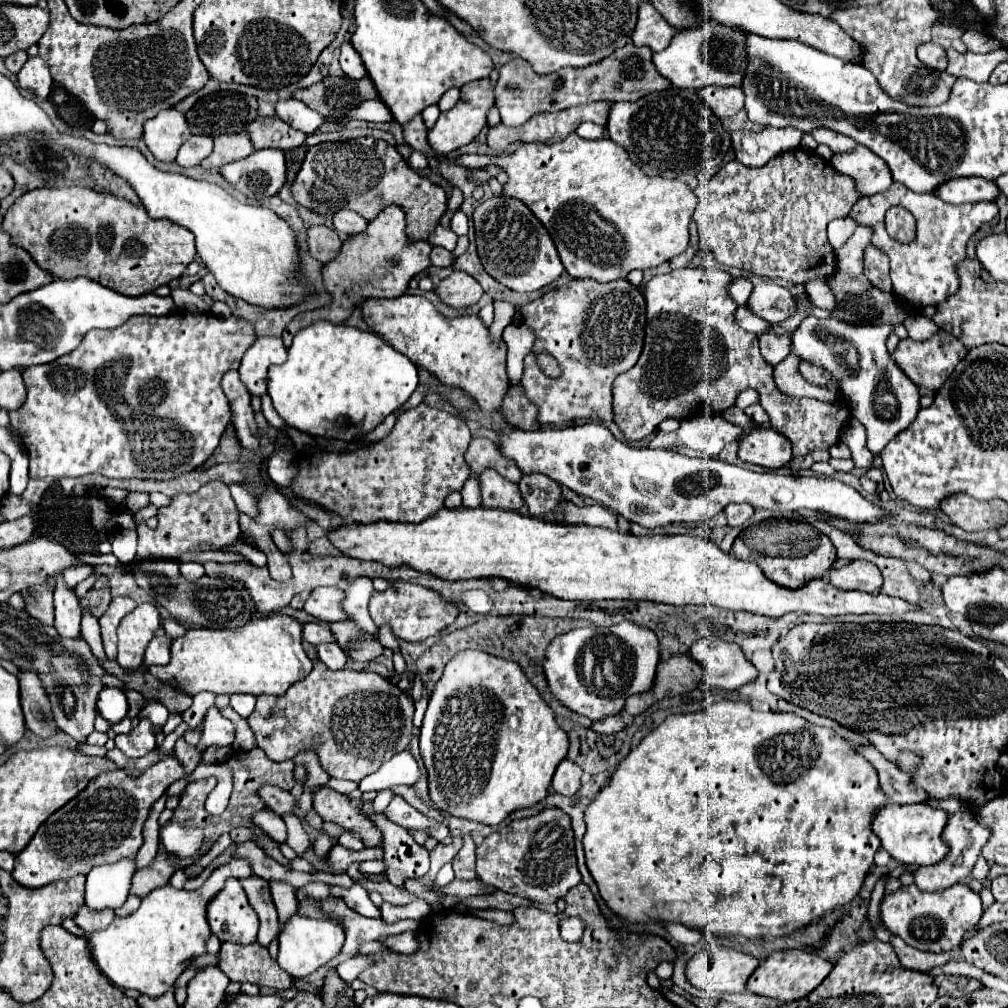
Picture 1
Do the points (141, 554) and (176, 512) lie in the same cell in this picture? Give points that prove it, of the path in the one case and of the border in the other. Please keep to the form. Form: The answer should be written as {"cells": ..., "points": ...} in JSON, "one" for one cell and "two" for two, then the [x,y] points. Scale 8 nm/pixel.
{"cells":"one","points":[[143,547],[158,550],[158,539]]}

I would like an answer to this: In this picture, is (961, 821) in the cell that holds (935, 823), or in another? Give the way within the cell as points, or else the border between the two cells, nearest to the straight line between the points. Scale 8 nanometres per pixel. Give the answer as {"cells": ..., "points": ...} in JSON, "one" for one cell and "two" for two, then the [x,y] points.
{"cells":"two","points":[[913,869],[920,866],[936,865],[948,857],[950,846],[943,839],[943,833],[948,825],[949,816]]}

